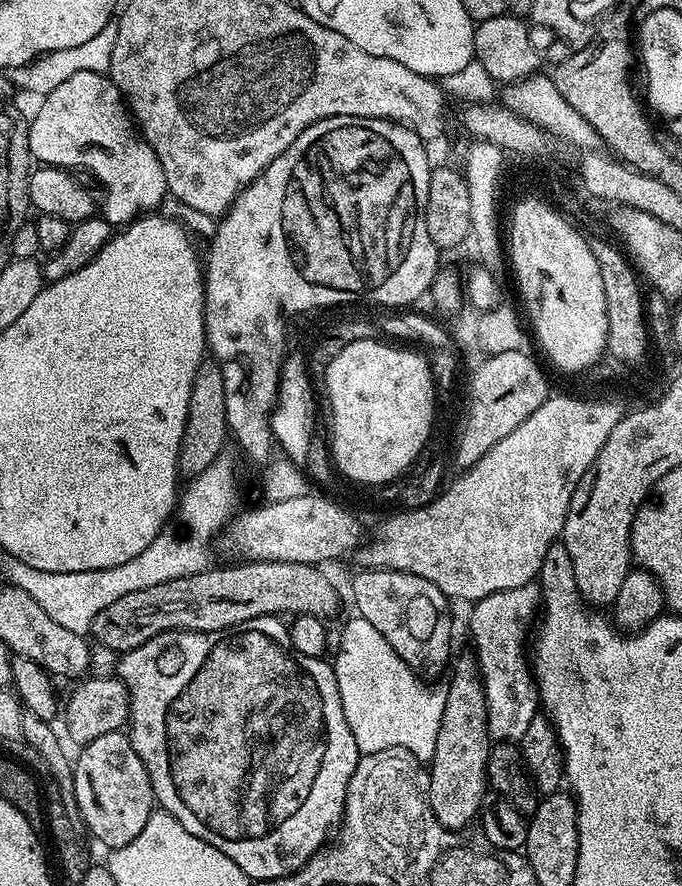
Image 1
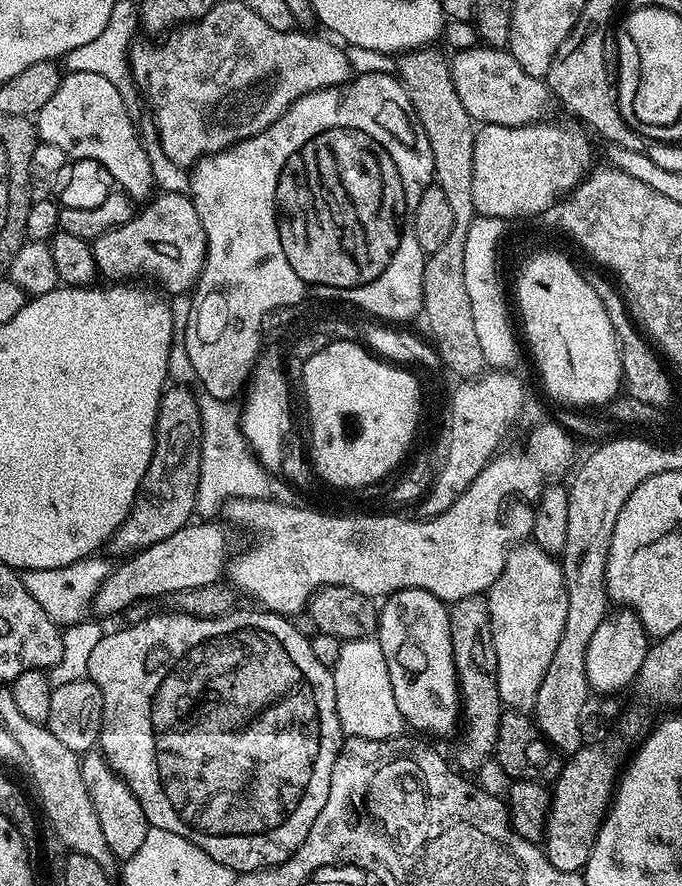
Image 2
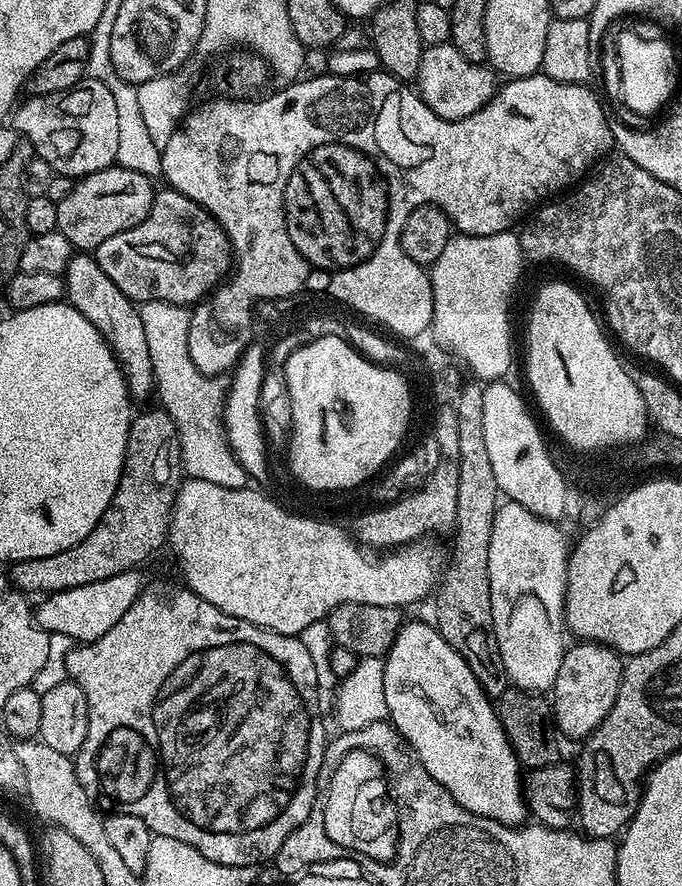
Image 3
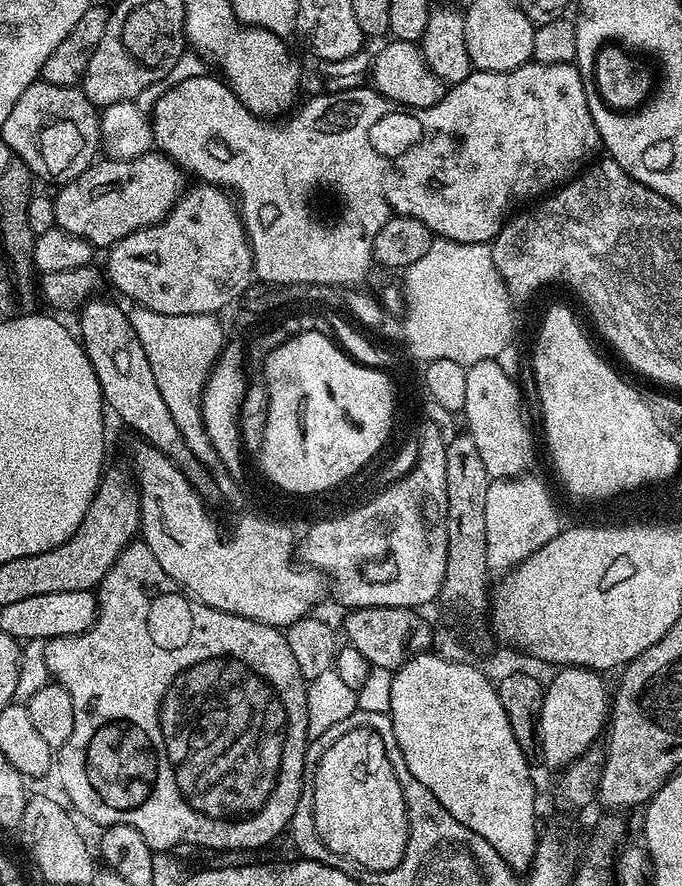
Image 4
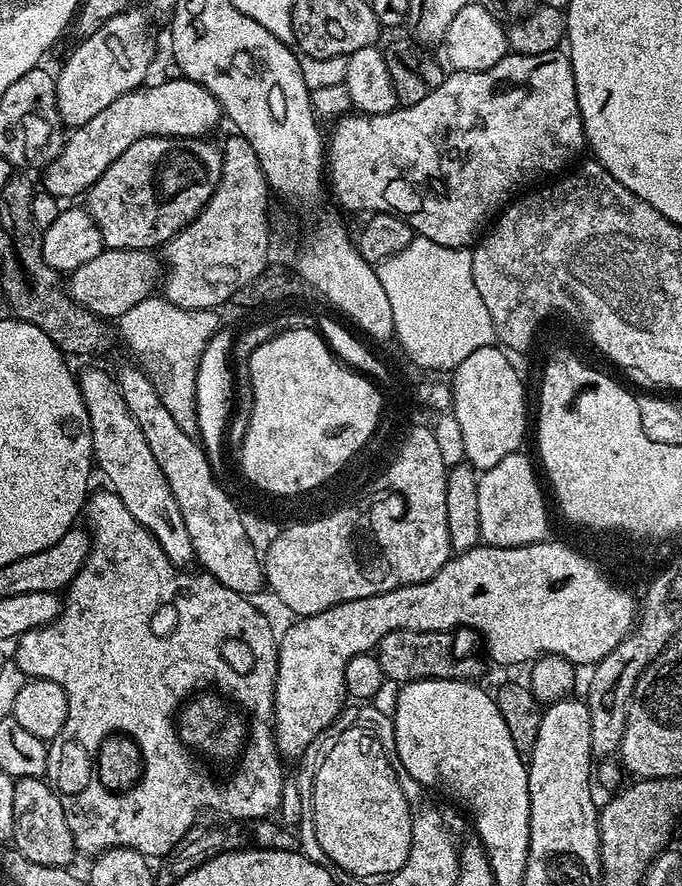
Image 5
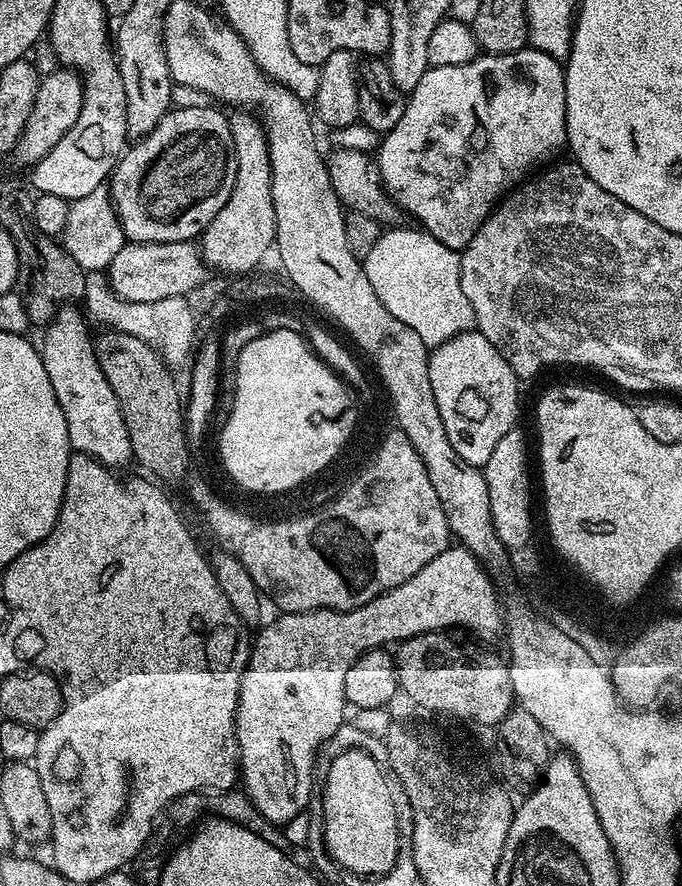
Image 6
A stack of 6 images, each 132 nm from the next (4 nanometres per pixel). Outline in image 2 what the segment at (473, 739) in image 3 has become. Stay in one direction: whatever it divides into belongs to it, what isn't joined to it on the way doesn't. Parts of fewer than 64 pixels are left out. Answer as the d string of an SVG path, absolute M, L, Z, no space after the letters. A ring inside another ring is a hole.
M407 588L393 592L379 609L380 625L376 627L375 639L382 646L386 670L390 670L394 702L398 702L405 725L429 737L448 736L452 731L453 735L462 717L450 646L449 605L426 590Z

